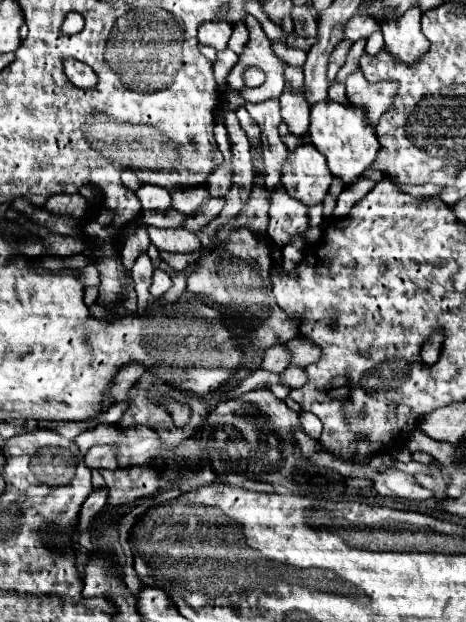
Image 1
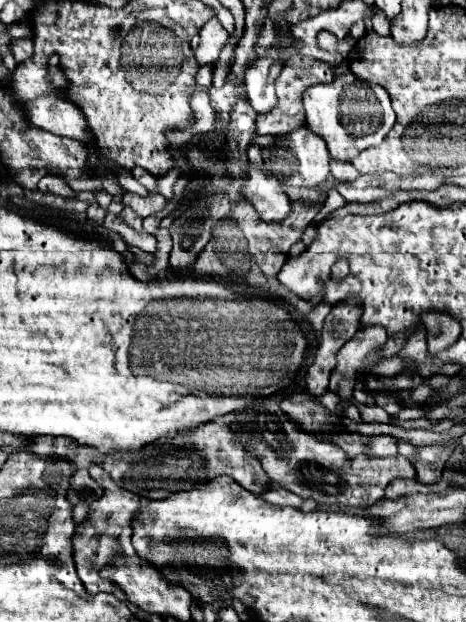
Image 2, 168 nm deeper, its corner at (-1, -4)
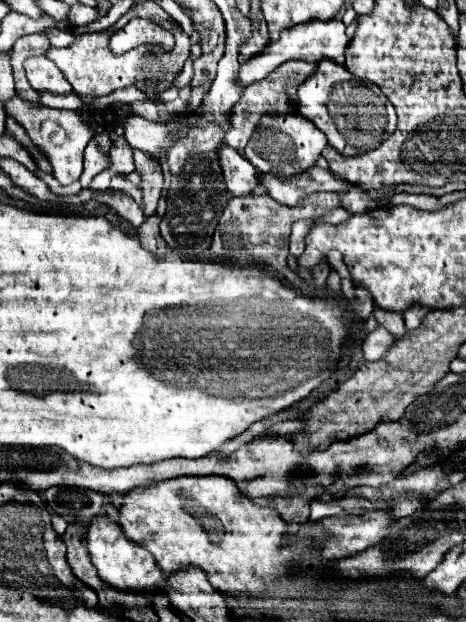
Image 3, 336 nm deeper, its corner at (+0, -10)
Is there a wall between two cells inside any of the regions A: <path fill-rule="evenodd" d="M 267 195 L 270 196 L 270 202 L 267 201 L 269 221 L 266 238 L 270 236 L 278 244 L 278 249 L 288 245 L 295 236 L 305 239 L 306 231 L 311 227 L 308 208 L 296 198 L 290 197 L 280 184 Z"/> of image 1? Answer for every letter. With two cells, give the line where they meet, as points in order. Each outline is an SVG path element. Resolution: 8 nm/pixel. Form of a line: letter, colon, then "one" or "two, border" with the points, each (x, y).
A: one

